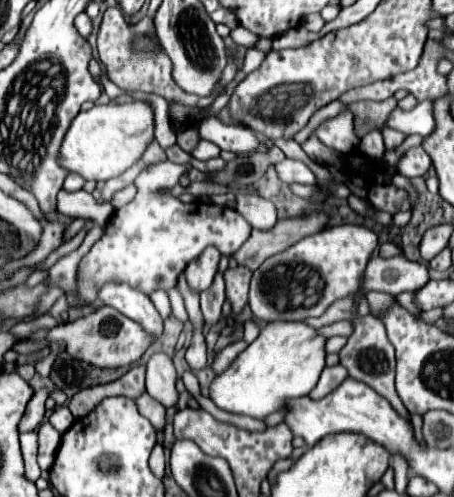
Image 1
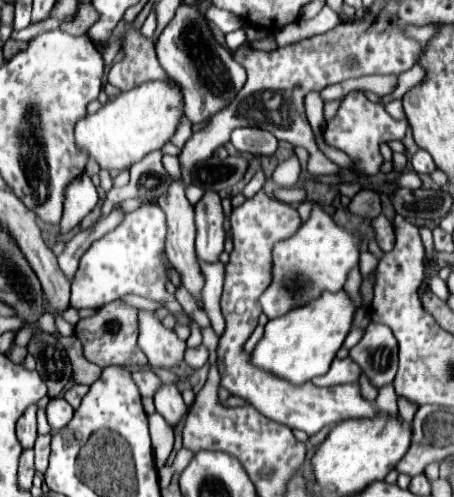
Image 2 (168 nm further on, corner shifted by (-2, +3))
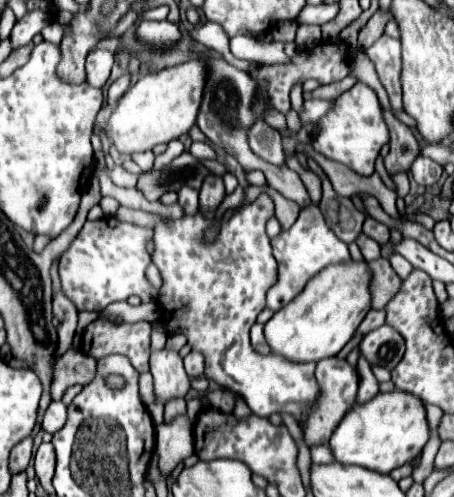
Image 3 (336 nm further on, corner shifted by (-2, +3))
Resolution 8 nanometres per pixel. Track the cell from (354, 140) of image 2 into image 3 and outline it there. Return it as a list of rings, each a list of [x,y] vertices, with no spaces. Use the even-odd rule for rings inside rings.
[[[356,82],[348,92],[338,96],[334,104],[334,112],[328,112],[328,116],[320,118],[318,126],[320,132],[312,142],[312,148],[324,154],[326,158],[348,166],[360,176],[370,176],[374,172],[374,164],[380,154],[380,148],[390,140],[390,130],[384,120],[382,106],[376,98],[376,92],[364,82]]]

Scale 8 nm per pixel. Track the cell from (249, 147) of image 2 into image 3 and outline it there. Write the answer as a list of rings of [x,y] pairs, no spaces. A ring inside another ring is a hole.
[[[264,120],[254,122],[254,126],[248,130],[248,144],[254,154],[258,154],[262,160],[272,164],[284,164],[284,152],[282,152],[282,136],[274,128],[270,128]]]

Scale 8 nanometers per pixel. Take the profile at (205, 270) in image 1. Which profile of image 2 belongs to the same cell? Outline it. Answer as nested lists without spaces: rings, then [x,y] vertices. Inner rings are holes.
[[[204,192],[196,210],[196,254],[204,262],[218,262],[224,250],[224,212],[218,192]]]

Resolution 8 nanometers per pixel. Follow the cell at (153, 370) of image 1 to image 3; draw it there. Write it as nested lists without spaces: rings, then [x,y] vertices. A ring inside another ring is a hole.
[[[178,414],[172,422],[156,426],[156,454],[162,474],[170,474],[178,462],[194,452],[192,440],[192,422],[186,414]]]

